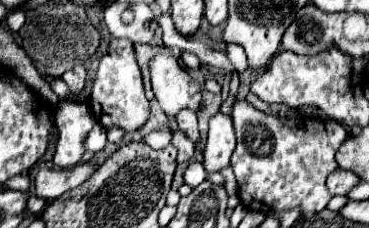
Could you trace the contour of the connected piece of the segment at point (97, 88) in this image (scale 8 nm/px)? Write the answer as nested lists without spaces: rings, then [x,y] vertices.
[[[112,39],[110,41],[108,53],[100,59],[90,101],[92,101],[92,105],[90,105],[92,113],[96,115],[98,123],[104,127],[120,125],[126,133],[134,133],[148,121],[150,103],[144,93],[142,71],[138,67],[132,41],[128,41],[128,39]]]

